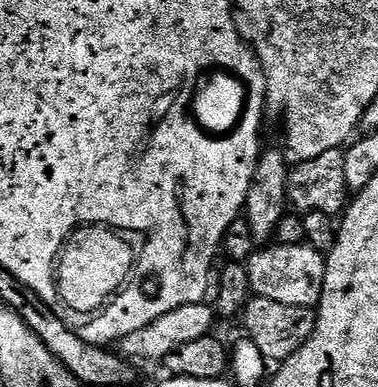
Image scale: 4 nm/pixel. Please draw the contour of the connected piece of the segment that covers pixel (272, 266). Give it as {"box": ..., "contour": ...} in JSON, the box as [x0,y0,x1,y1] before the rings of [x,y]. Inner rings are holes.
{"box":[245,244,327,309],"contour":[[[272,244],[255,251],[245,262],[245,266],[254,296],[277,299],[277,303],[293,303],[293,307],[309,309],[318,306],[327,263],[324,254],[317,252],[311,244]],[[271,247],[272,249],[267,249]]]}

